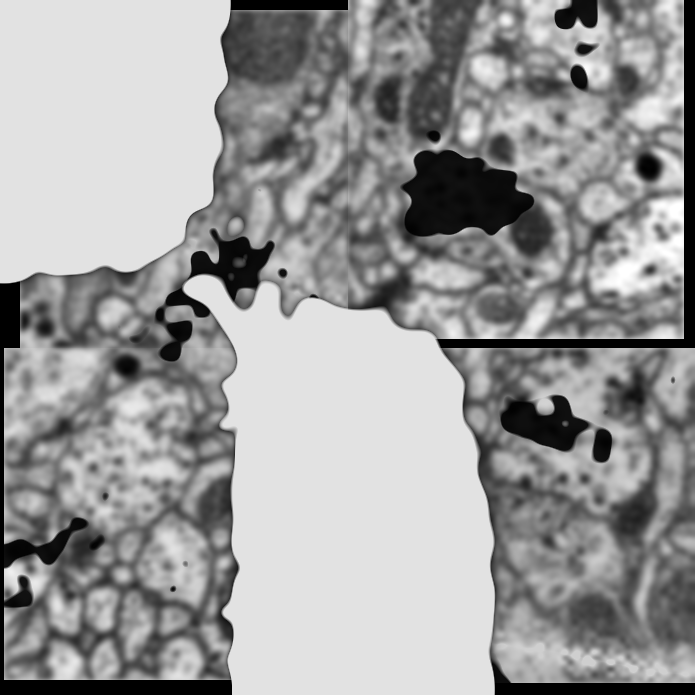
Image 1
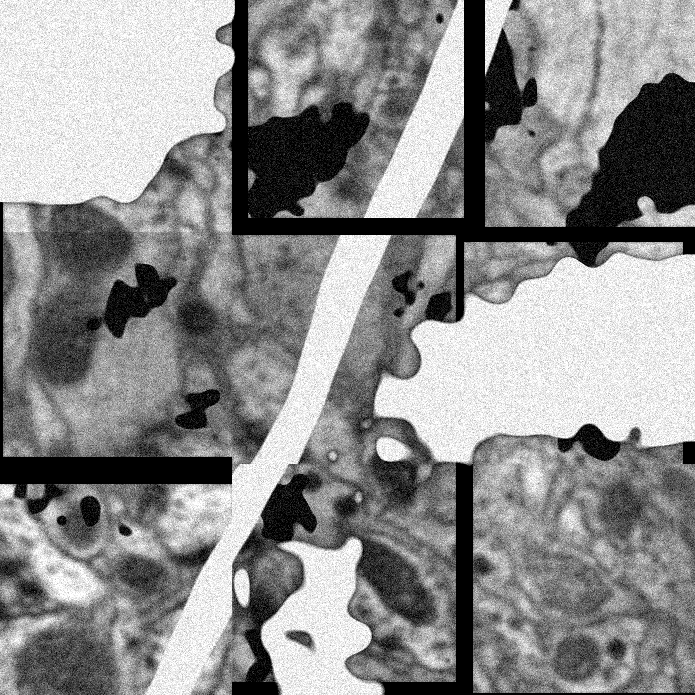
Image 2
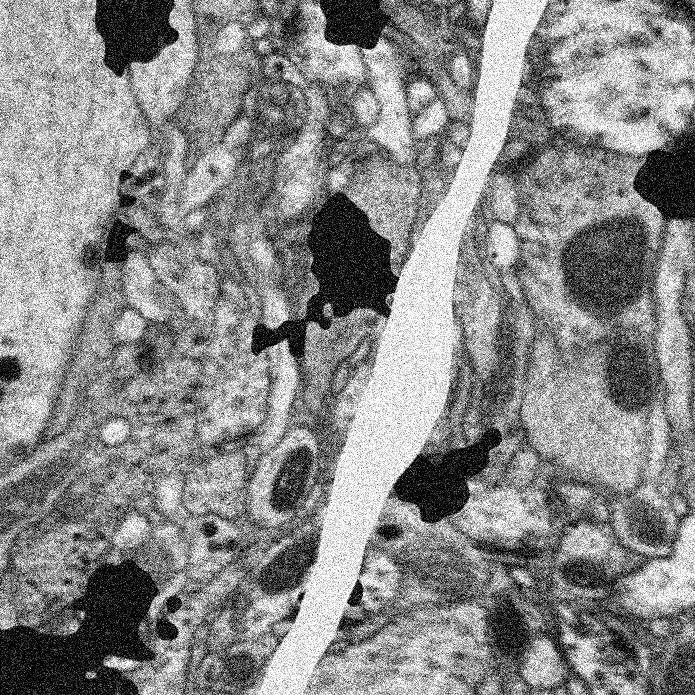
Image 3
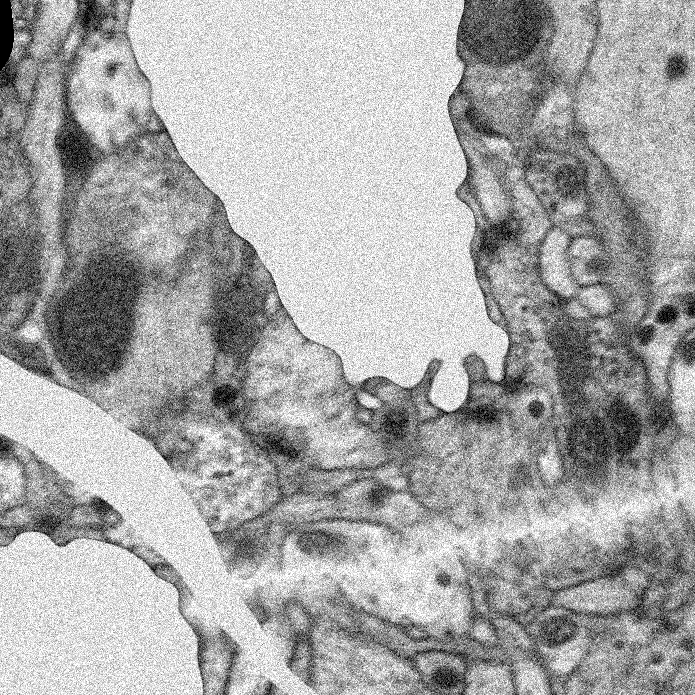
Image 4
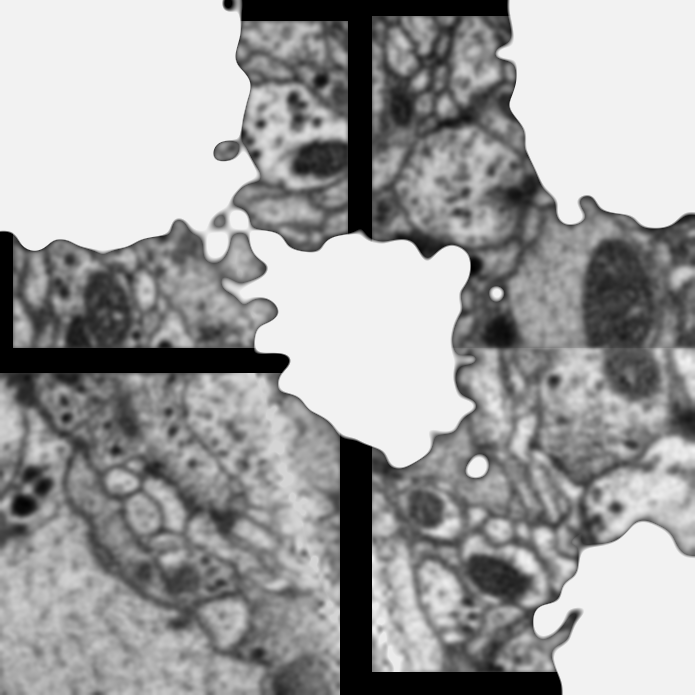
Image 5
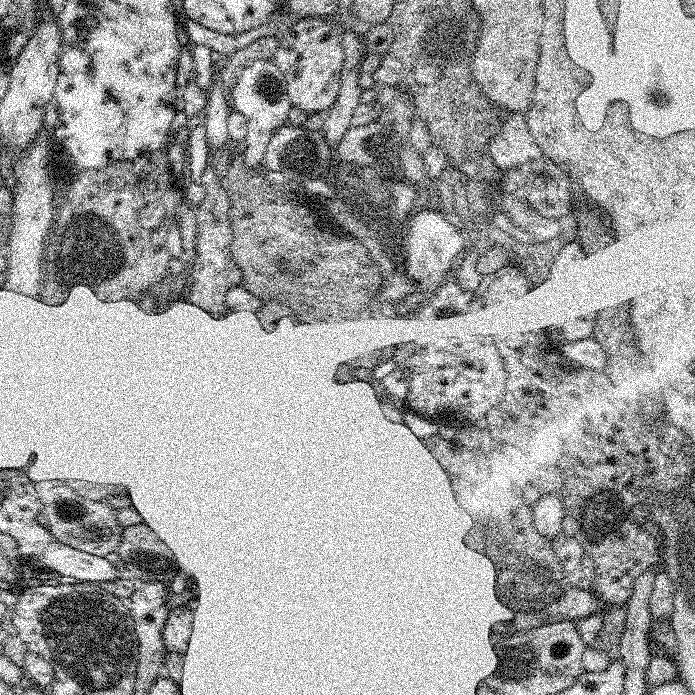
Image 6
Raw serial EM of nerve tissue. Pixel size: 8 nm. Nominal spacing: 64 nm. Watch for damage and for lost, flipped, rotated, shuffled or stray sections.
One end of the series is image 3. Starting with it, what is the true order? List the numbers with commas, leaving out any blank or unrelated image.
3, 2, 6, 5, 4, 1

